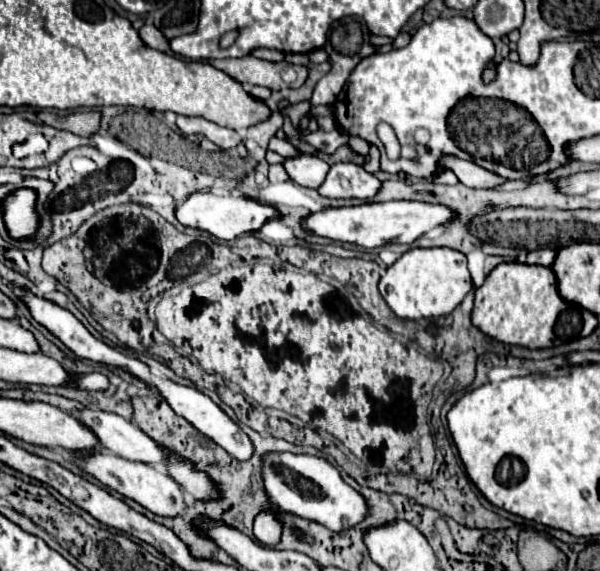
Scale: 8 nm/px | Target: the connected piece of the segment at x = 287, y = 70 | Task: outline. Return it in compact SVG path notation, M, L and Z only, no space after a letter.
M252 55L240 59L210 59L210 65L224 71L232 79L244 85L262 85L272 91L280 91L286 87L300 87L306 81L308 69L302 65L270 63L256 59Z

